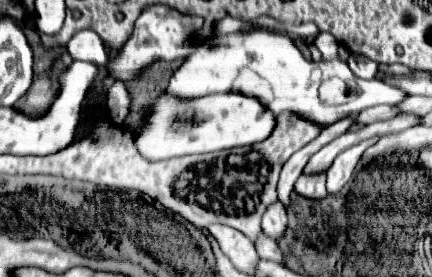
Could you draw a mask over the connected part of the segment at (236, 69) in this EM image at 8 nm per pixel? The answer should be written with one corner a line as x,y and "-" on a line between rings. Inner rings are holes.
249,30
213,36
203,42
191,56
187,56
181,68
175,70
167,92
177,100
195,100
221,92
239,92
257,98
275,114
291,110
303,118
315,118
323,126
329,126
369,106
399,104
409,96
405,90
383,80
355,78
349,66
337,58
339,42
331,34
321,32
317,46
323,54
321,62
305,60
293,40
279,32

